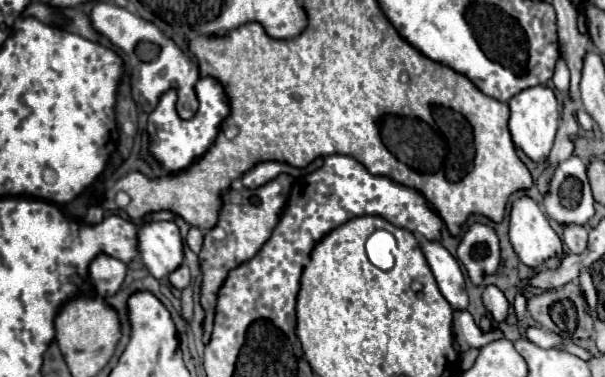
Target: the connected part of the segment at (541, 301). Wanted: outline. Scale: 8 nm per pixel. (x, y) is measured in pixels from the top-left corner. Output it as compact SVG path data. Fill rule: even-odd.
M545 291L545 293L541 293L541 295L533 295L533 297L529 297L529 301L527 301L527 311L529 311L529 315L531 315L537 323L545 325L547 329L555 329L555 323L553 323L551 317L549 317L549 305L555 303L555 301L559 301L559 299L563 299L565 295L567 295L567 293L563 293L563 291Z

